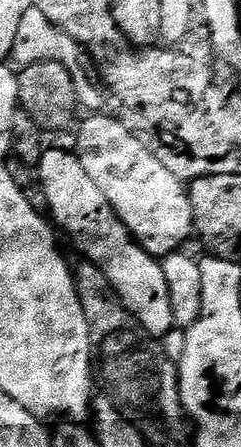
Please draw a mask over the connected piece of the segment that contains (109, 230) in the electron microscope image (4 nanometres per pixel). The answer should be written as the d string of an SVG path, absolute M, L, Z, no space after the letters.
M46 151L42 155L39 165L41 188L45 191L45 200L49 203L50 210L53 211L54 217L52 216L52 219L55 221L56 227L60 231L62 228L77 243L78 250L85 255L82 257L87 258L88 263L103 270L103 274L109 279L109 284L117 294L117 299L136 318L142 329L154 338L164 338L169 331L175 328L175 325L173 322L173 303L171 302L171 294L167 290L167 278L161 269L161 260L152 256L147 250L143 250L140 244L134 240L133 235L125 229L124 222L117 216L109 199L105 197L105 192L83 166L81 157L72 151L69 152Z

